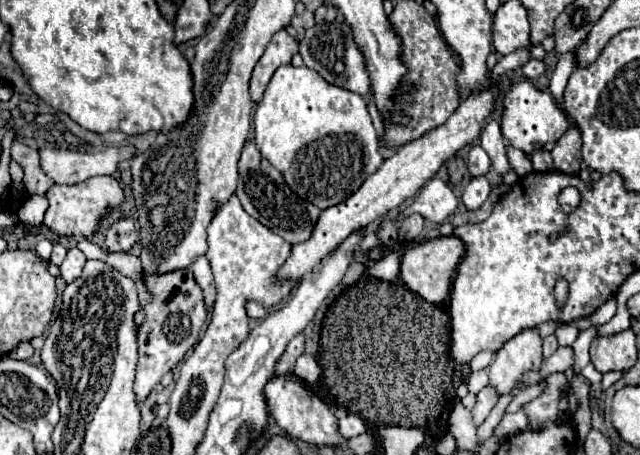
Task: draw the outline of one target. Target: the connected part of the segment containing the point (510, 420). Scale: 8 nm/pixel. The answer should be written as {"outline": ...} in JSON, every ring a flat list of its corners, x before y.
{"outline":[[519,410,512,414,505,414,497,428,495,428,493,434,499,436,499,438,507,438,524,431,527,424,528,419,523,410]]}

